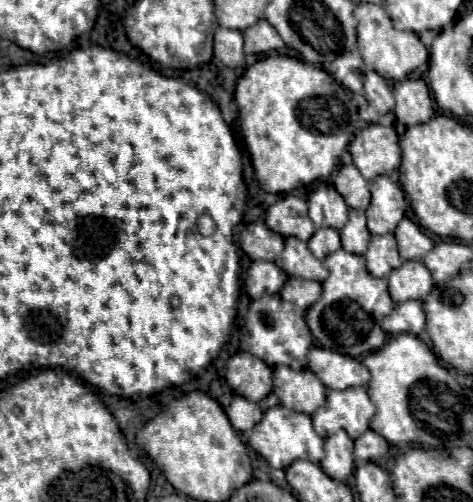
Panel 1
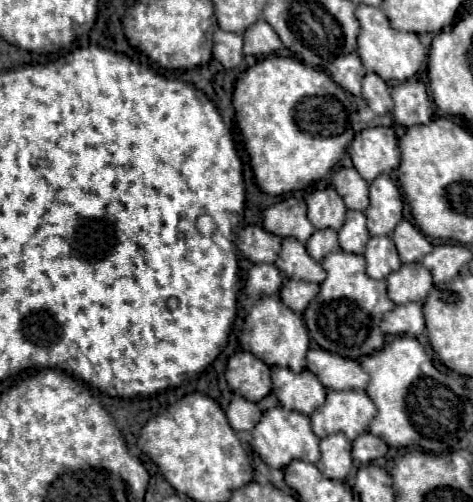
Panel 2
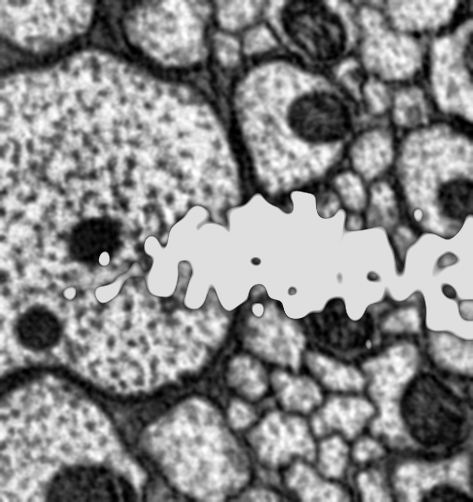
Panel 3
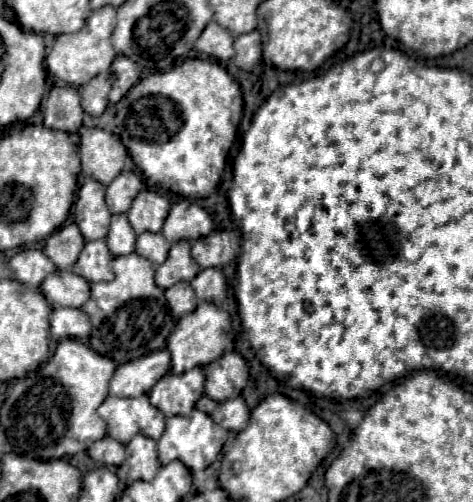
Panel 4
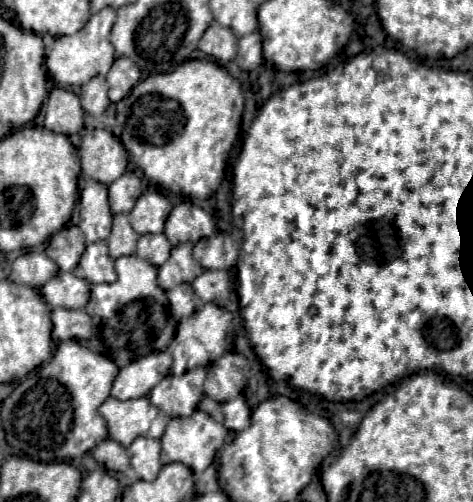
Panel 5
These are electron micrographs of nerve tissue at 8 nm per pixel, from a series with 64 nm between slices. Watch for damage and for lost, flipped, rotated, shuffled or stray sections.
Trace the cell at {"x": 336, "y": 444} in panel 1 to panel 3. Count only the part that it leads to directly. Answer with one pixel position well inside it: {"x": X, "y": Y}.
{"x": 334, "y": 453}

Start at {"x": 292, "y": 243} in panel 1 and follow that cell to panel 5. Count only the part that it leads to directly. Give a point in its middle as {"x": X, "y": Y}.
{"x": 179, "y": 268}

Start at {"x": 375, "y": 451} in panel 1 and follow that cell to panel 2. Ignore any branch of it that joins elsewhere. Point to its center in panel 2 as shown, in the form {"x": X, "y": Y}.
{"x": 368, "y": 448}

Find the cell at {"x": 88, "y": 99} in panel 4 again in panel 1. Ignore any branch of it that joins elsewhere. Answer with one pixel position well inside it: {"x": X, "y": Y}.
{"x": 377, "y": 92}

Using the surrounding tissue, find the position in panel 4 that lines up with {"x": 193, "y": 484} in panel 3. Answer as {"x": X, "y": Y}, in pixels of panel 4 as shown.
{"x": 279, "y": 484}

